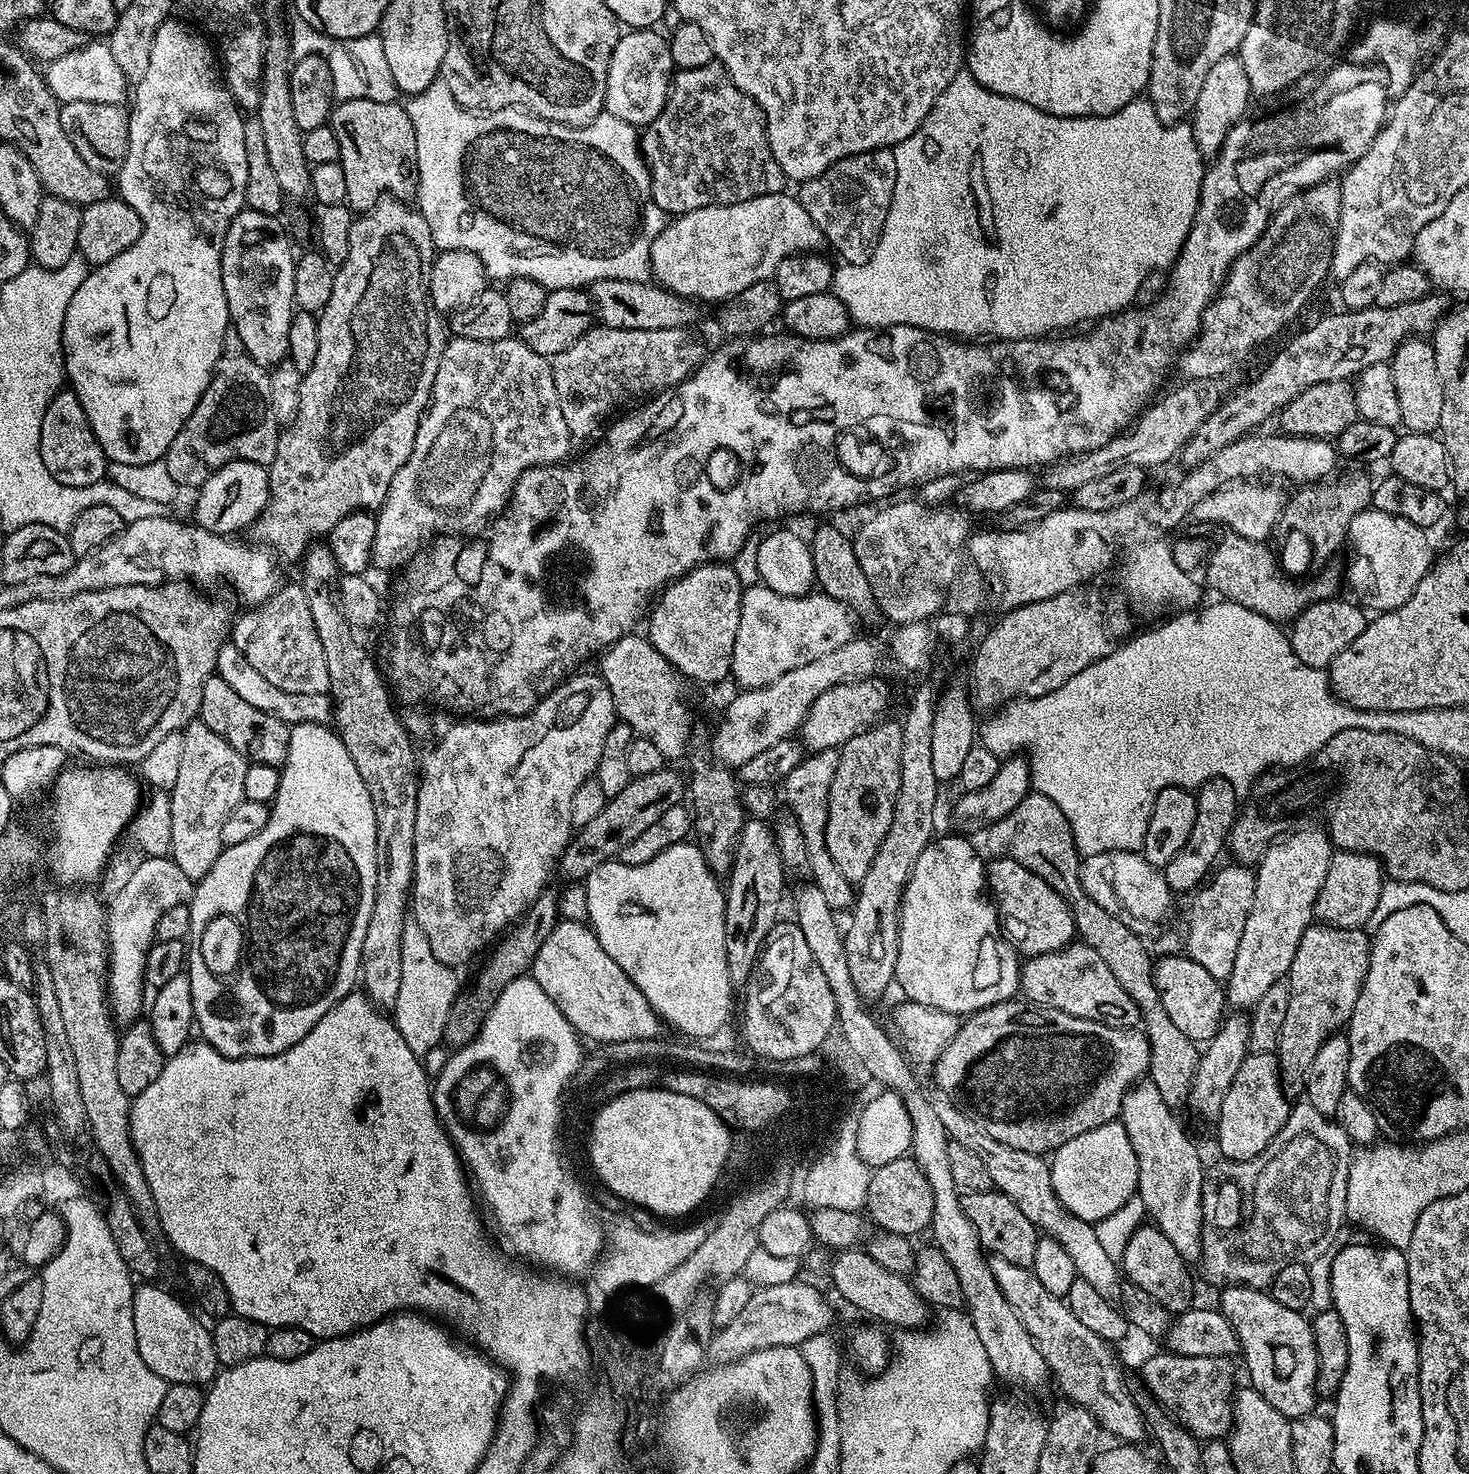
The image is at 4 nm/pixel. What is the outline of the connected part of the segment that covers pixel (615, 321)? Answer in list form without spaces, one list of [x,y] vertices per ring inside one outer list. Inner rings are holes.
[[[593,280],[590,295],[595,315],[606,328],[622,330],[687,329],[696,320],[697,305],[686,296],[669,292],[656,282],[643,280]]]

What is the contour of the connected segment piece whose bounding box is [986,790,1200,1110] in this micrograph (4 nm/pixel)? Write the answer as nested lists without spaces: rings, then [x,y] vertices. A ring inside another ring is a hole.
[[[1029,791],[1026,798],[1006,818],[994,822],[986,830],[988,848],[993,857],[1008,856],[1018,866],[1026,866],[1030,874],[1038,874],[1046,886],[1050,886],[1062,899],[1068,903],[1068,908],[1074,918],[1076,935],[1086,946],[1098,950],[1098,958],[1110,966],[1114,978],[1122,985],[1122,990],[1134,998],[1140,1007],[1140,1019],[1144,1037],[1150,1046],[1150,1062],[1147,1075],[1154,1086],[1158,1086],[1158,1094],[1168,1103],[1169,1108],[1179,1109],[1180,1103],[1188,1100],[1188,1090],[1196,1073],[1196,1063],[1200,1060],[1197,1041],[1186,1038],[1174,1022],[1170,1022],[1166,1010],[1162,1010],[1162,1002],[1158,998],[1158,990],[1154,986],[1152,970],[1153,957],[1148,957],[1144,949],[1141,933],[1130,930],[1130,926],[1122,926],[1114,914],[1102,910],[1080,882],[1080,861],[1082,859],[1076,850],[1076,843],[1070,830],[1070,822],[1066,822],[1066,814],[1050,802],[1042,793]]]

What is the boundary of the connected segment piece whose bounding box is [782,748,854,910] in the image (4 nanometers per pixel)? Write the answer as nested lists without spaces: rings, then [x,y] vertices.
[[[835,748],[821,752],[808,752],[786,774],[782,782],[782,800],[788,803],[791,819],[795,820],[798,830],[802,830],[802,842],[806,842],[808,862],[807,871],[812,871],[811,883],[822,890],[826,902],[834,910],[851,909],[854,903],[854,886],[846,878],[842,878],[842,870],[834,866],[834,858],[830,858],[830,850],[826,850],[826,826],[828,825],[828,795],[834,782],[834,774],[838,774],[840,753]]]

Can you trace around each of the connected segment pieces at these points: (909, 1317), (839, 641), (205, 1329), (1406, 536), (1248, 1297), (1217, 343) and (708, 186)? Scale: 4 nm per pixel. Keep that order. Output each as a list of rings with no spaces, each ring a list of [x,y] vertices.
[[[840,1250],[833,1256],[836,1257],[833,1260],[831,1257],[830,1260],[832,1284],[846,1303],[881,1320],[876,1321],[881,1325],[893,1324],[896,1330],[920,1330],[929,1323],[930,1306],[917,1294],[916,1287],[908,1276],[898,1276],[886,1270],[886,1266],[878,1266],[878,1262],[874,1262],[874,1258],[870,1258],[866,1250]]]
[[[759,582],[745,587],[740,594],[731,679],[736,679],[741,689],[766,686],[782,678],[782,674],[806,666],[814,658],[838,650],[838,646],[846,646],[857,635],[855,623],[854,613],[847,604],[823,594],[787,596]]]
[[[137,1283],[132,1301],[134,1338],[138,1342],[138,1354],[142,1354],[142,1362],[146,1362],[146,1366],[150,1366],[150,1370],[154,1370],[158,1378],[168,1381],[169,1385],[211,1385],[218,1375],[221,1362],[214,1350],[209,1325],[204,1325],[203,1319],[196,1320],[197,1313],[187,1303],[184,1305],[178,1297],[168,1296],[167,1290],[156,1284]]]
[[[1371,506],[1363,508],[1348,527],[1347,543],[1352,544],[1352,557],[1348,560],[1346,584],[1361,596],[1359,599],[1369,609],[1373,608],[1373,613],[1389,612],[1402,606],[1432,569],[1434,555],[1428,536],[1425,529],[1414,526],[1414,522],[1406,522],[1406,518],[1382,514],[1382,510]]]
[[[1234,1284],[1223,1289],[1218,1301],[1220,1312],[1234,1326],[1244,1364],[1248,1367],[1251,1387],[1255,1388],[1274,1410],[1295,1418],[1313,1411],[1318,1399],[1318,1354],[1309,1317],[1278,1302],[1267,1291]]]
[[[1319,182],[1311,188],[1290,197],[1272,216],[1260,240],[1245,250],[1228,269],[1227,276],[1218,289],[1218,295],[1204,311],[1200,319],[1200,332],[1191,345],[1178,356],[1178,368],[1184,378],[1222,378],[1255,344],[1262,344],[1276,336],[1304,307],[1308,299],[1320,288],[1324,279],[1329,279],[1332,267],[1332,247],[1336,241],[1336,227],[1340,221],[1341,185],[1336,182]]]
[[[719,62],[698,66],[698,70],[677,71],[673,75],[672,86],[668,89],[668,101],[665,102],[664,109],[658,114],[658,118],[654,118],[652,124],[643,129],[639,141],[640,152],[644,155],[644,161],[648,163],[648,177],[652,180],[652,201],[666,214],[689,212],[711,204],[737,204],[766,194],[778,194],[784,192],[786,188],[784,186],[784,184],[786,185],[786,177],[782,166],[778,166],[778,162],[774,162],[772,157],[766,118],[762,114],[758,102],[754,102],[754,98],[750,98],[745,92],[738,90],[738,86],[734,86],[734,82],[728,76],[727,70]]]

